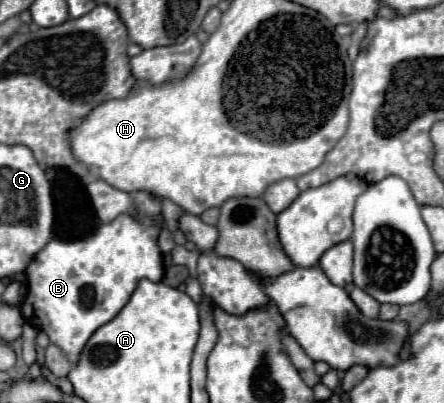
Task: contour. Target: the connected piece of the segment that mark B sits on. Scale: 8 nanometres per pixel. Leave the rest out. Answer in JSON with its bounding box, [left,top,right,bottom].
[21,191,165,365]

